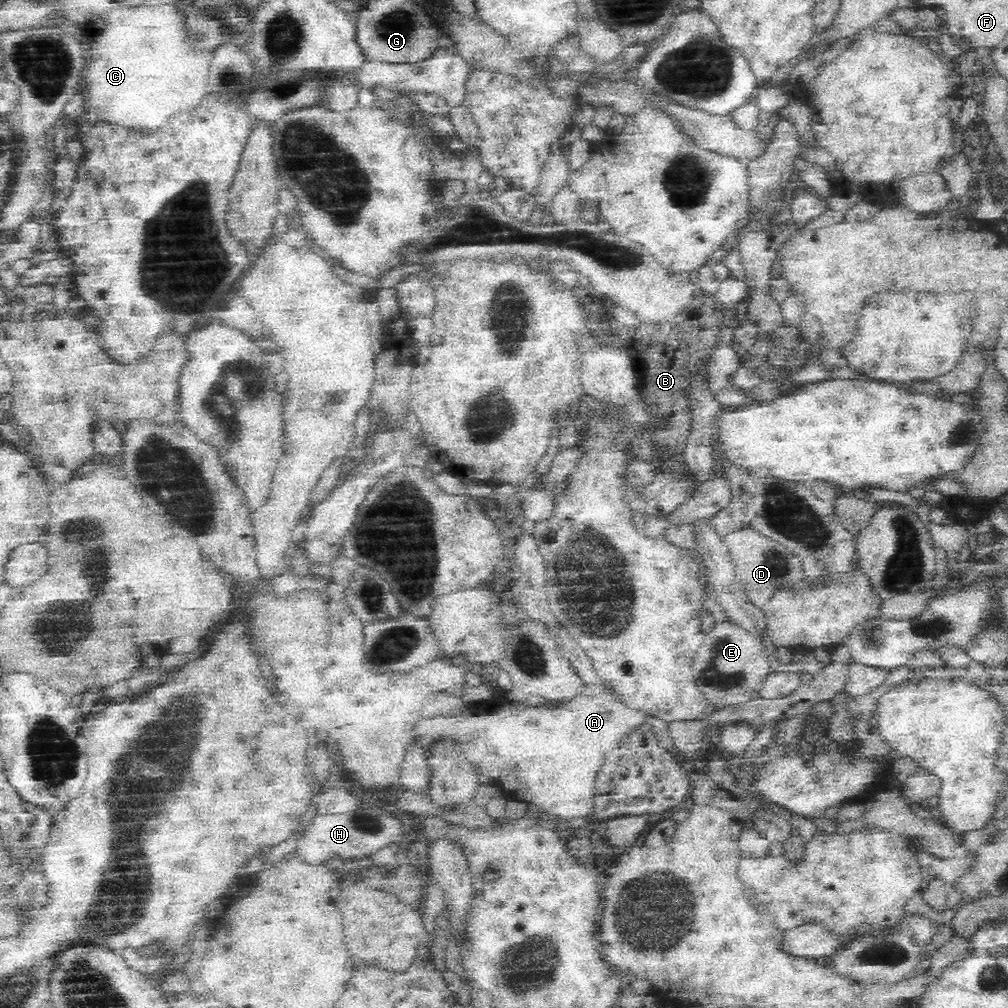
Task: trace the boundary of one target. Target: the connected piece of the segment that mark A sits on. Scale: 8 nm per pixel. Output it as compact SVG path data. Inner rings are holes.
M599 690L562 702L558 708L530 708L528 704L512 708L505 698L479 696L466 699L463 708L464 712L460 710L456 716L420 720L416 724L419 744L428 751L436 738L455 736L466 748L466 758L478 764L479 775L492 778L498 788L510 792L506 796L534 802L568 824L591 814L594 780L604 754L646 718L646 713L628 707L614 693ZM478 716L486 720L476 724Z

